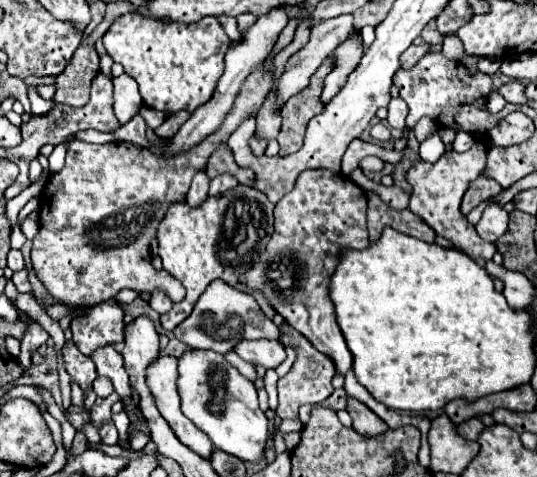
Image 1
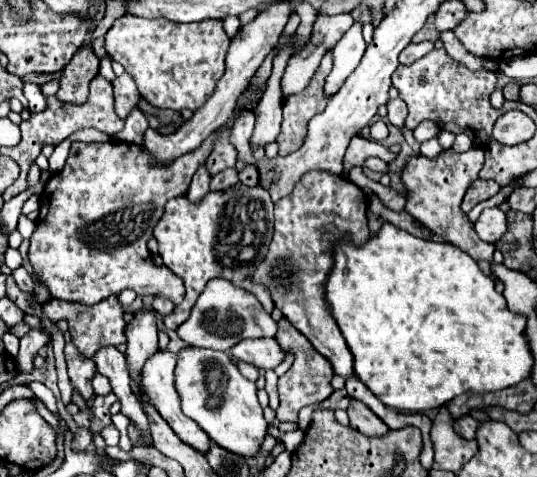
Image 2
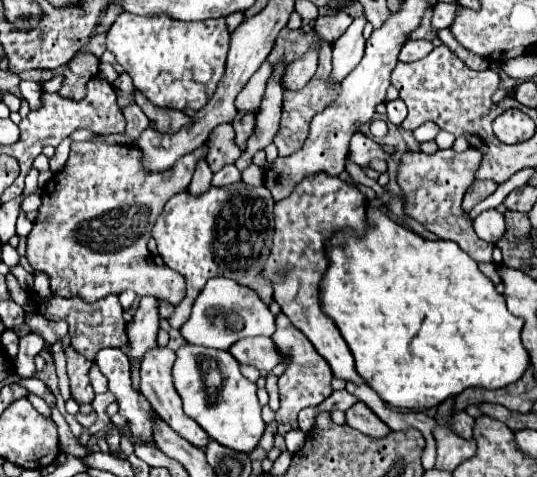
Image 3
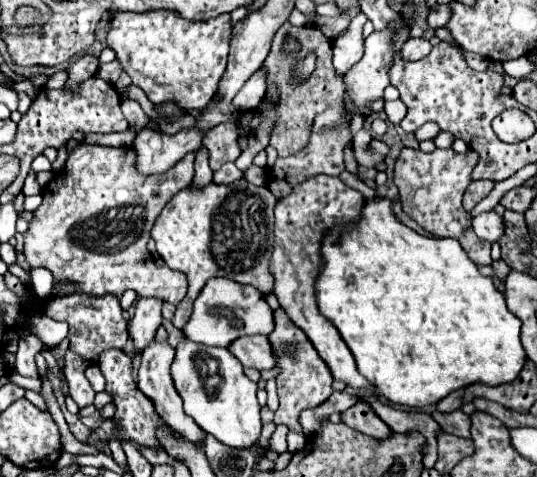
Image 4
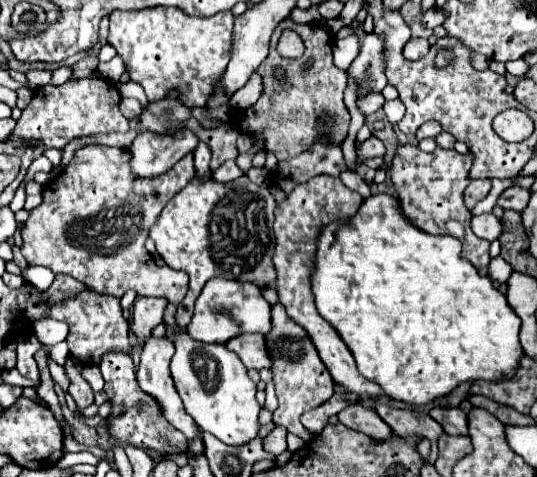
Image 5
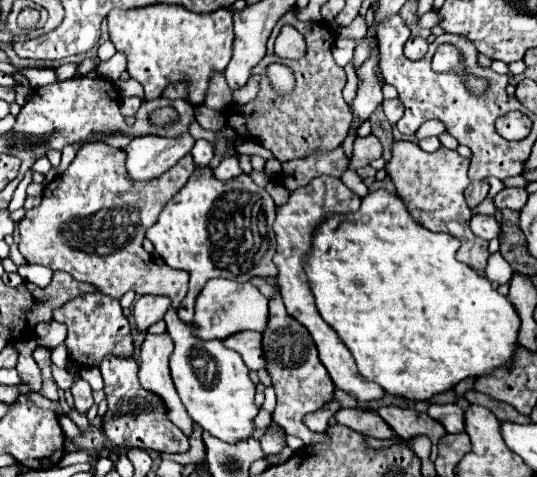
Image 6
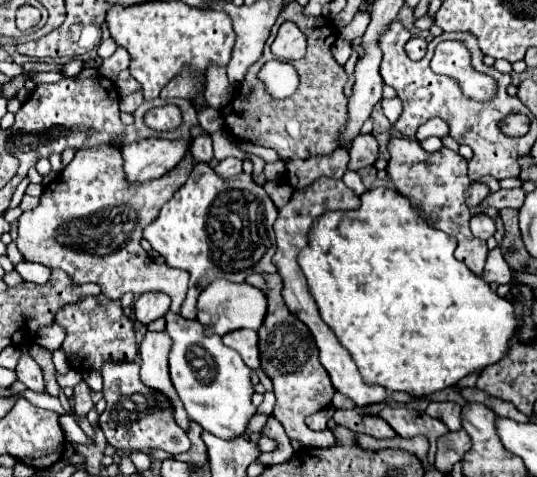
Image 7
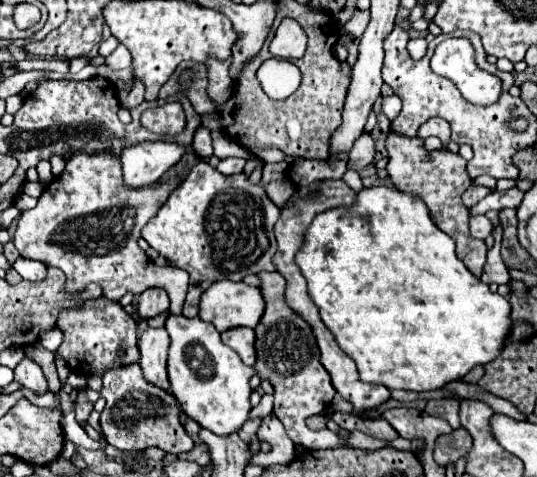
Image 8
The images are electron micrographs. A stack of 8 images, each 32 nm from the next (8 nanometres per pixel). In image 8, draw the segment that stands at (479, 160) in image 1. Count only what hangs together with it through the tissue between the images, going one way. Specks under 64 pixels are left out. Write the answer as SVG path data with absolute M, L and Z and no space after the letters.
M390 130L386 138L386 150L388 150L388 176L392 184L402 192L414 192L418 194L434 220L434 224L444 232L454 232L452 238L456 240L456 254L466 264L466 268L474 276L482 276L482 268L486 262L486 246L480 240L474 240L468 234L468 208L462 204L460 196L470 186L470 178L466 174L466 162L460 158L460 154L452 154L450 150L444 152L430 152L424 148L424 140L420 136L408 138L400 136L394 130Z

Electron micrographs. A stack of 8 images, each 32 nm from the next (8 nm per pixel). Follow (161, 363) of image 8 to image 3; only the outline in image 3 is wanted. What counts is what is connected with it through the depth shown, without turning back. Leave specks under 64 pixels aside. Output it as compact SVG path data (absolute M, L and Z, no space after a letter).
M158 346L158 348L152 348L152 352L146 352L144 354L144 360L142 360L142 366L140 366L140 392L148 398L148 402L152 404L154 412L174 430L178 432L184 440L188 440L190 444L198 446L198 448L204 448L208 444L208 434L188 416L184 416L184 410L182 410L182 404L180 404L180 396L172 384L172 364L176 360L176 354L168 348L168 346Z

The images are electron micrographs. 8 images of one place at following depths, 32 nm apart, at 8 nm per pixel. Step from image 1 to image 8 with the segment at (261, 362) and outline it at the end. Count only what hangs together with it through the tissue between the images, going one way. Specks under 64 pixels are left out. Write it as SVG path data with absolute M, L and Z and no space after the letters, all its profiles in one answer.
M230 328L222 332L222 342L230 346L246 366L254 366L256 352L254 352L254 330L252 328Z

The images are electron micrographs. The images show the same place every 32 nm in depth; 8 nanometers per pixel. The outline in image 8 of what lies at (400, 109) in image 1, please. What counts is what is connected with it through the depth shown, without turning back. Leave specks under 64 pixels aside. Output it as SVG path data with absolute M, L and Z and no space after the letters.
M392 94L392 96L384 96L384 98L382 98L382 110L384 110L384 114L386 114L390 120L394 120L394 118L398 116L400 108L402 108L402 102L400 102L398 96Z

